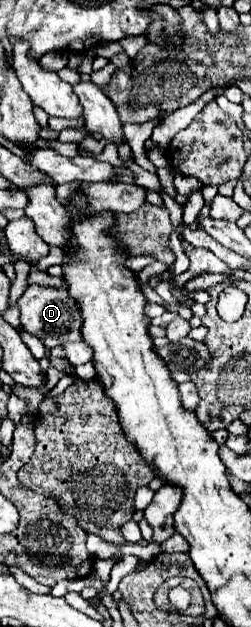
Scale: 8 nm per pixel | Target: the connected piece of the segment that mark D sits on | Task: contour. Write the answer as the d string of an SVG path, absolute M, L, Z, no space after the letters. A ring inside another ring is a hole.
M30 285L24 295L18 299L20 307L20 319L28 333L34 333L46 349L52 349L56 345L62 345L66 341L82 341L80 329L82 329L82 317L76 301L70 297L68 287L44 287L44 285Z

